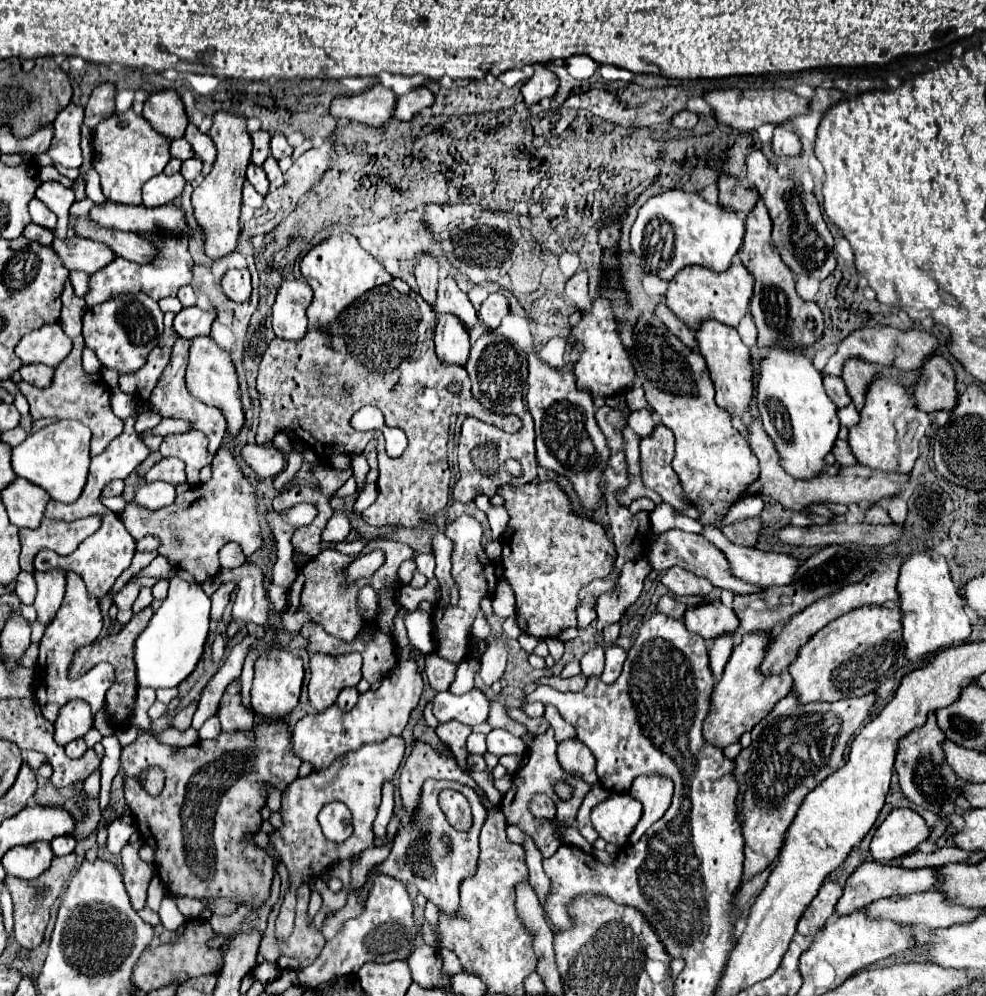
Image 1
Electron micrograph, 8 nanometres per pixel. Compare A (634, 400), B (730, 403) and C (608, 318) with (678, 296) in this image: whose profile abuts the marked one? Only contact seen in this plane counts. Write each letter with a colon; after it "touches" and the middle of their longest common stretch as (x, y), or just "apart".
A: apart
B: touches (715, 320)
C: apart

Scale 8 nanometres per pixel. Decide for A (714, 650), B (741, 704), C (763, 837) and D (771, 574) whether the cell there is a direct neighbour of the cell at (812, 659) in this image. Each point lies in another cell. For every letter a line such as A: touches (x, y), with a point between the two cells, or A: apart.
A: apart
B: touches (791, 680)
C: touches (828, 701)
D: apart

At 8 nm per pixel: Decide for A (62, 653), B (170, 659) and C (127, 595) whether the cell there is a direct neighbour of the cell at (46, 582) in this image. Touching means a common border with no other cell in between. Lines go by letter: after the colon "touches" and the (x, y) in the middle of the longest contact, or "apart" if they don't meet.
A: touches (61, 599)
B: apart
C: apart

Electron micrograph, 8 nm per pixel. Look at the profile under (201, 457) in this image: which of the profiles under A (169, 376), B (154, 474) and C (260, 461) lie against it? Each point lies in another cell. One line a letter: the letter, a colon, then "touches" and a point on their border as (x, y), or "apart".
A: touches (206, 439)
B: touches (182, 461)
C: apart

